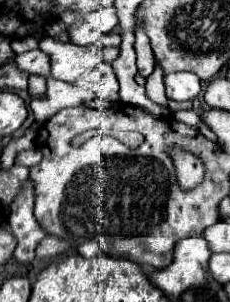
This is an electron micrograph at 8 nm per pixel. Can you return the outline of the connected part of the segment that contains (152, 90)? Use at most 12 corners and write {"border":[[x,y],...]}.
{"border":[[155,62],[145,90],[153,102],[167,106],[163,68]]}

